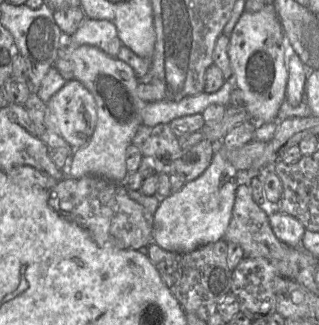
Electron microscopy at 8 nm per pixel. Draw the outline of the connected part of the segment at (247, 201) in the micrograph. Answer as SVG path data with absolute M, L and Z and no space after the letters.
M239 184L236 188L232 218L224 239L238 243L245 257L264 258L274 266L287 261L291 255L292 247L276 237L269 223L269 213L254 202L249 184Z

